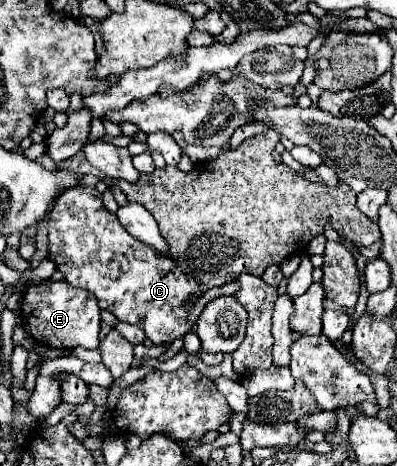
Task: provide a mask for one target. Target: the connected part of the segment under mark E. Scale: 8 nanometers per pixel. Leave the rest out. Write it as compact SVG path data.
M40 280L26 288L20 318L26 320L26 326L32 334L40 334L38 340L50 348L96 348L98 346L98 332L100 332L100 308L98 300L82 290L70 286L66 280Z

